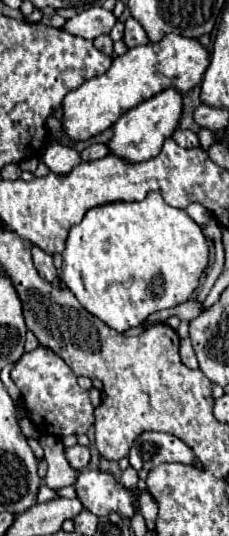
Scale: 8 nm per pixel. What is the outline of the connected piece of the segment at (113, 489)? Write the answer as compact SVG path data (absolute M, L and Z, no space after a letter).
M81 470L75 490L83 508L95 516L117 512L123 518L131 518L135 514L137 492L125 488L111 472Z

